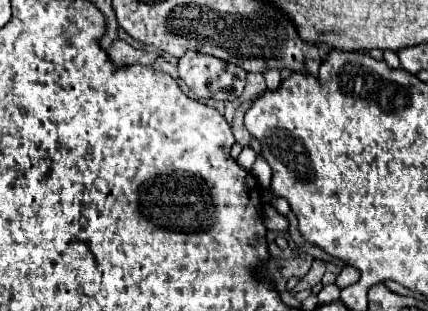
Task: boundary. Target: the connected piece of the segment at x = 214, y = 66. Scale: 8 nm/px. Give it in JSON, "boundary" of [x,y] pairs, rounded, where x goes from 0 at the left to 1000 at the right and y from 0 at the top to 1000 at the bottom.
{"boundary":[[[435,164],[416,203],[421,254],[467,318],[547,325],[575,273],[575,228],[495,177]]]}

